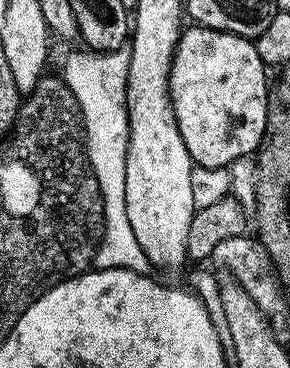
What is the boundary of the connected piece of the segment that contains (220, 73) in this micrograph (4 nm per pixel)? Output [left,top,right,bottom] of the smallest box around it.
[169,25,271,169]

